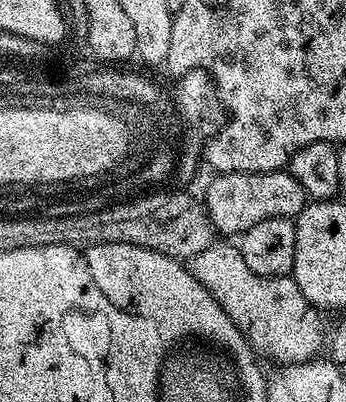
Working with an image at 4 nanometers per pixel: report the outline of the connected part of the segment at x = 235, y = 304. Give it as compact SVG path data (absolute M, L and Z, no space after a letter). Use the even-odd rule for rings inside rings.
M213 242L191 257L189 267L193 278L217 298L229 318L241 329L252 348L264 361L276 360L276 365L300 364L316 359L319 347L324 347L323 320L320 309L313 308L301 294L295 277L262 276L245 266L238 247L231 242ZM267 359L267 360L266 360Z

